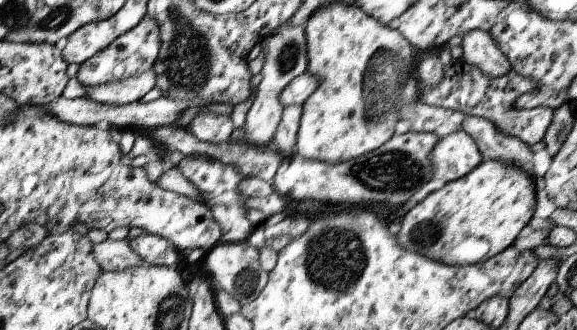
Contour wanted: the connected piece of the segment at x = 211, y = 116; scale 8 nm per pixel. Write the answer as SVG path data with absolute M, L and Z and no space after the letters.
M201 112L191 120L188 130L199 141L220 144L230 138L234 123L228 114Z

